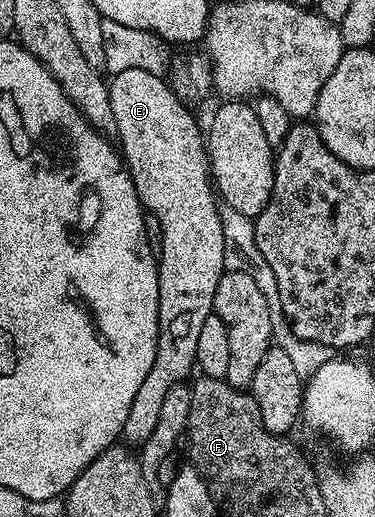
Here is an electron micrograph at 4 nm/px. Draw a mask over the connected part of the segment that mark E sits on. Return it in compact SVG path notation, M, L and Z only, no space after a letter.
M132 68L112 73L108 81L111 110L115 114L117 127L116 139L121 140L119 151L141 199L141 207L146 212L155 214L155 218L159 218L159 226L163 226L163 250L157 265L159 334L155 362L151 366L151 374L143 378L135 394L135 402L131 402L123 433L124 439L133 446L140 446L147 438L151 438L151 430L155 430L163 402L167 399L167 390L177 384L185 384L194 375L197 362L195 345L199 342L199 330L206 318L213 315L215 286L219 286L219 278L227 270L223 222L219 211L219 197L209 170L207 140L203 135L202 125L201 128L197 125L188 106L173 93L172 86L163 77L164 75L151 70Z

